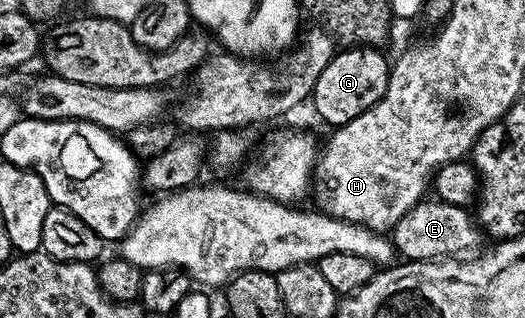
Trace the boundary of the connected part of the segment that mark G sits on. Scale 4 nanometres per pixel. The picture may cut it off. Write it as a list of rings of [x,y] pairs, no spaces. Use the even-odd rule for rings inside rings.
[[[355,46],[342,48],[335,53],[333,60],[320,72],[314,85],[312,103],[314,110],[330,125],[337,128],[348,124],[368,108],[372,108],[384,96],[390,79],[391,63],[386,62],[381,49],[373,46]]]

